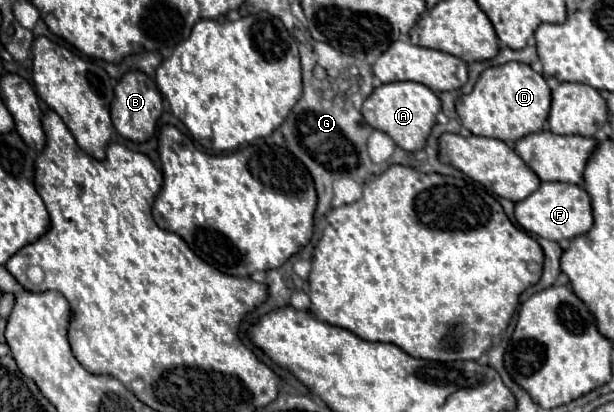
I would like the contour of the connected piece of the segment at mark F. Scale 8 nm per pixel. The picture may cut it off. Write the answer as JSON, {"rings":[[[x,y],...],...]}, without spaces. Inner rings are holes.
{"rings":[[[543,182],[537,192],[533,192],[529,198],[515,204],[515,218],[517,222],[527,230],[547,240],[571,240],[575,236],[581,236],[591,230],[593,226],[593,210],[591,210],[591,198],[585,192],[583,186],[577,184],[565,184],[565,182]]]}

